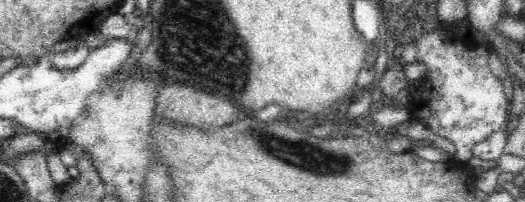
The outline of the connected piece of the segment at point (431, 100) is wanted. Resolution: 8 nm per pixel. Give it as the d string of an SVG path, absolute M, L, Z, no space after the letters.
M468 19L459 23L446 24L436 31L423 30L422 35L412 42L416 49L416 62L427 69L426 77L413 88L409 99L409 116L417 123L432 129L439 137L439 142L452 149L452 159L467 163L472 157L473 147L484 141L490 133L505 125L508 115L508 100L504 95L504 86L488 67L490 40L488 34L477 30Z

